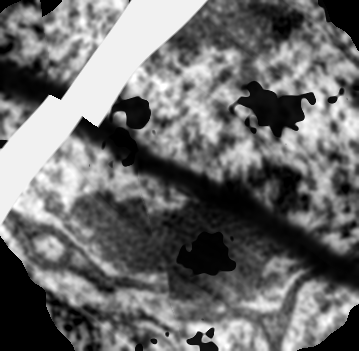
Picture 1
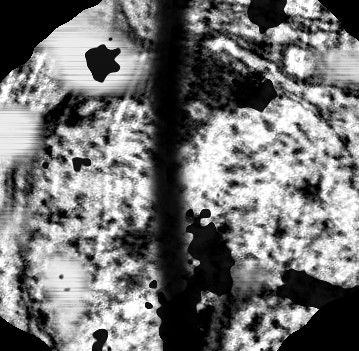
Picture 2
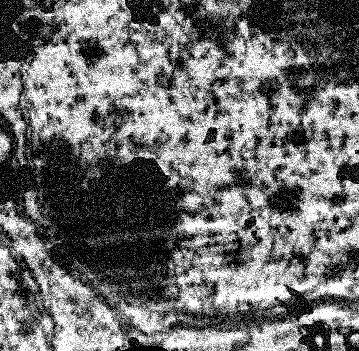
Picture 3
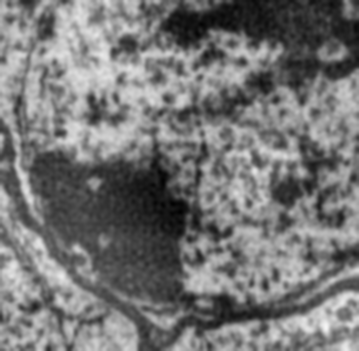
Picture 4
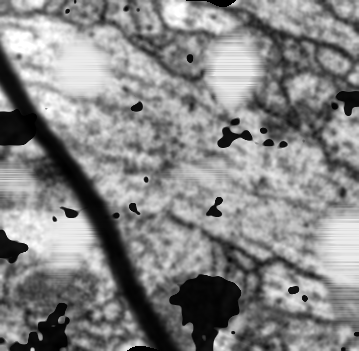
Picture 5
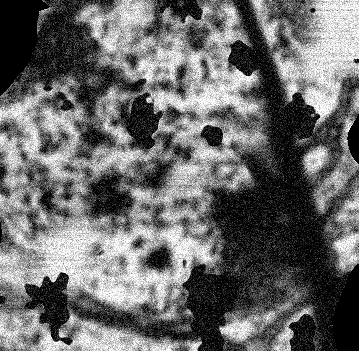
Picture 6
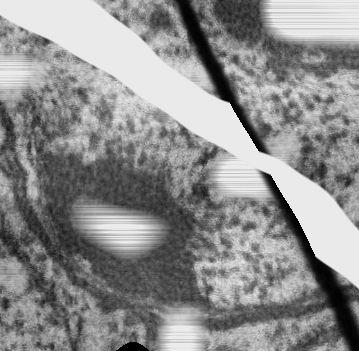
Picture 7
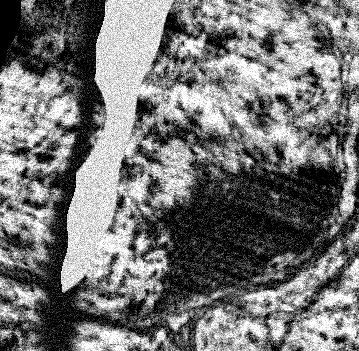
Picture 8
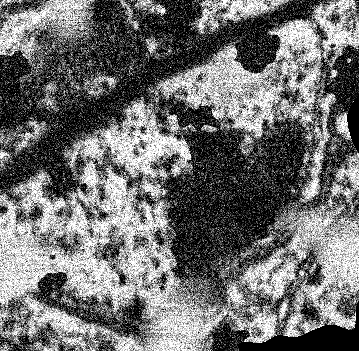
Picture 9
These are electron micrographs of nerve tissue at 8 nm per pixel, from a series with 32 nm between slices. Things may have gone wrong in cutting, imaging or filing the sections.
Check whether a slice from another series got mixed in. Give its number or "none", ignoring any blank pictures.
5

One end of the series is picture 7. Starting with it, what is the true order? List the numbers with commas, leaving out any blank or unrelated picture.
7, 8, 4, 2, 9, 3, 6, 1

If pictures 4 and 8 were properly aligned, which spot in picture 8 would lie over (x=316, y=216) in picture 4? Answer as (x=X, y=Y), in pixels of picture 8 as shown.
(x=34, y=202)

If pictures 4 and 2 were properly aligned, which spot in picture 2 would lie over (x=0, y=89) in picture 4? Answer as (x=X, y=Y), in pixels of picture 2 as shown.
(x=344, y=110)

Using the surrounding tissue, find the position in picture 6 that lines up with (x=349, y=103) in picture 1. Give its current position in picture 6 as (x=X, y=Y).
(x=5, y=168)

